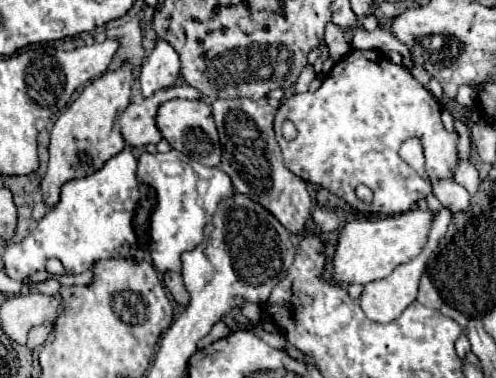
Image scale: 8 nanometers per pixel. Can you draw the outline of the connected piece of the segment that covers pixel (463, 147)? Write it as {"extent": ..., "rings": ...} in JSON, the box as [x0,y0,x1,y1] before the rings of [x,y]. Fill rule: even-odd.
{"extent":[454,120,470,160],"rings":[[[458,120],[454,122],[454,126],[456,126],[456,130],[460,132],[460,142],[458,142],[458,156],[466,160],[466,158],[470,156],[470,154],[468,154],[468,152],[470,152],[470,138],[468,138],[468,128],[466,128],[462,122],[458,122]]]}

